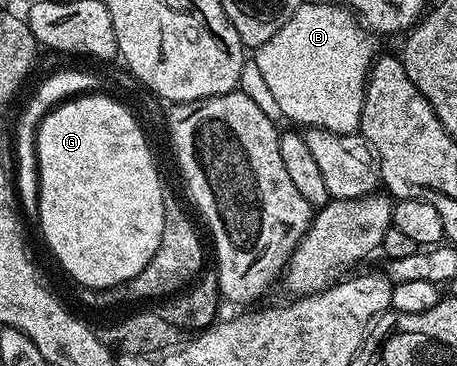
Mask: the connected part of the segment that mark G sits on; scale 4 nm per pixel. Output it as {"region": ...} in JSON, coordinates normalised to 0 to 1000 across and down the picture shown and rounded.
{"region":[[[190,254],[133,281],[98,314],[79,363],[79,434],[85,445],[85,601],[83,620],[114,683],[114,697],[140,727],[140,740],[158,762],[177,773],[177,787],[263,784],[278,776],[337,702],[346,669],[354,658],[354,615],[359,612],[359,536],[363,514],[350,492],[352,459],[333,423],[333,404],[309,328],[278,290],[271,292],[254,270],[230,254]]]}

